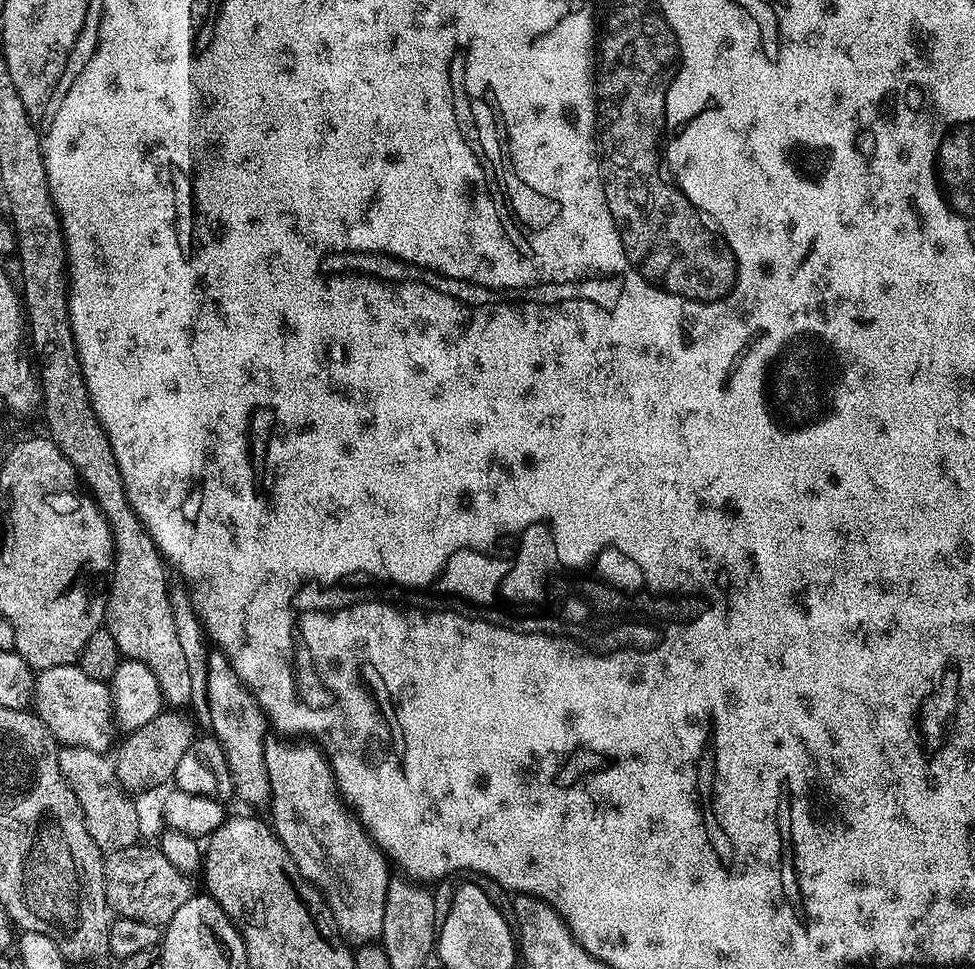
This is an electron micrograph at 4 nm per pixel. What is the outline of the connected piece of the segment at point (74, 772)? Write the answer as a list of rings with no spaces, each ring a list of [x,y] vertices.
[[[82,746],[61,747],[58,766],[82,806],[84,825],[101,852],[117,852],[133,847],[140,836],[140,812],[131,795],[116,778],[116,765],[111,755]]]

